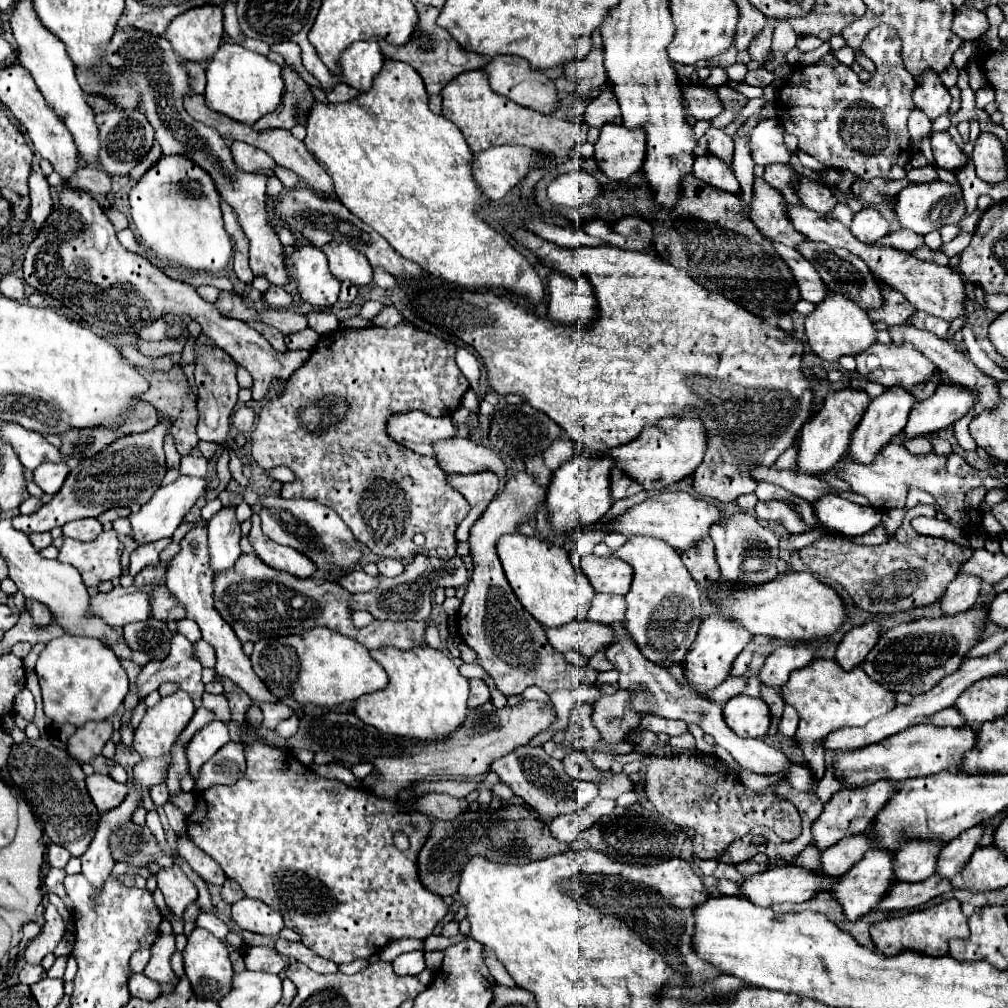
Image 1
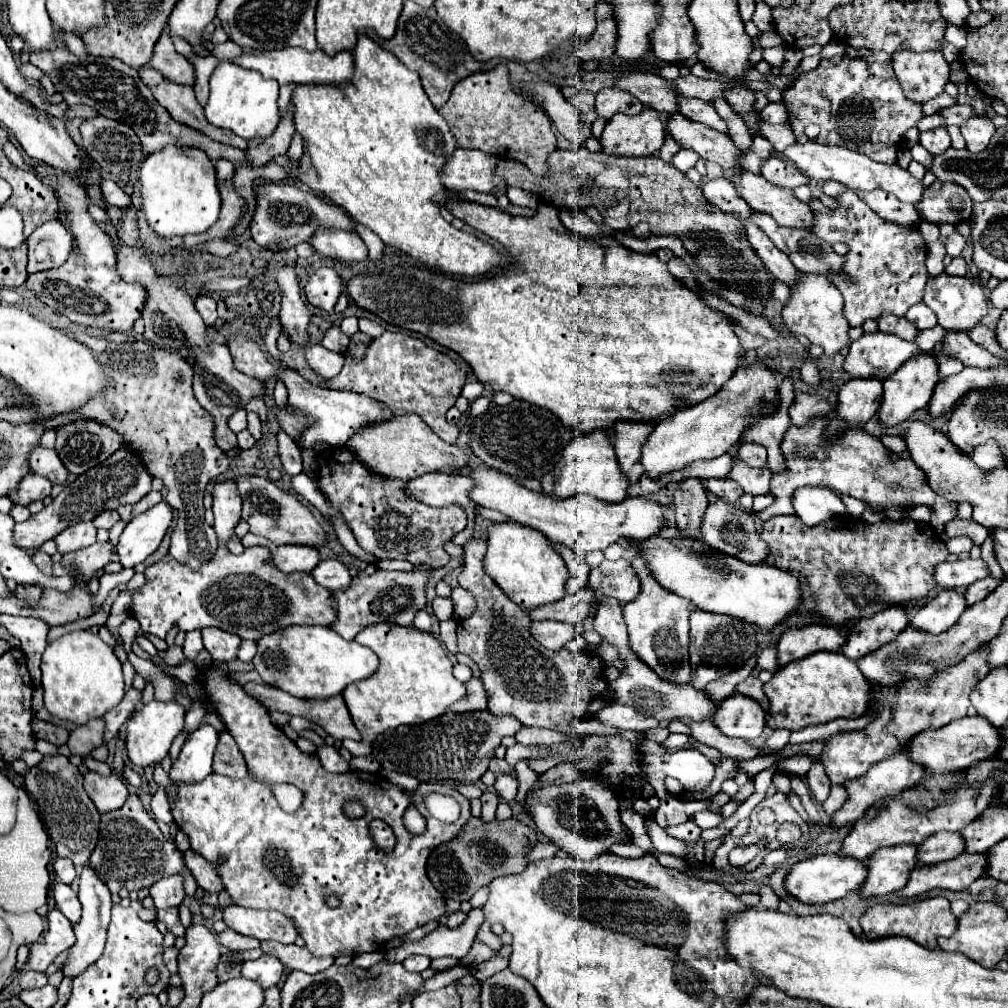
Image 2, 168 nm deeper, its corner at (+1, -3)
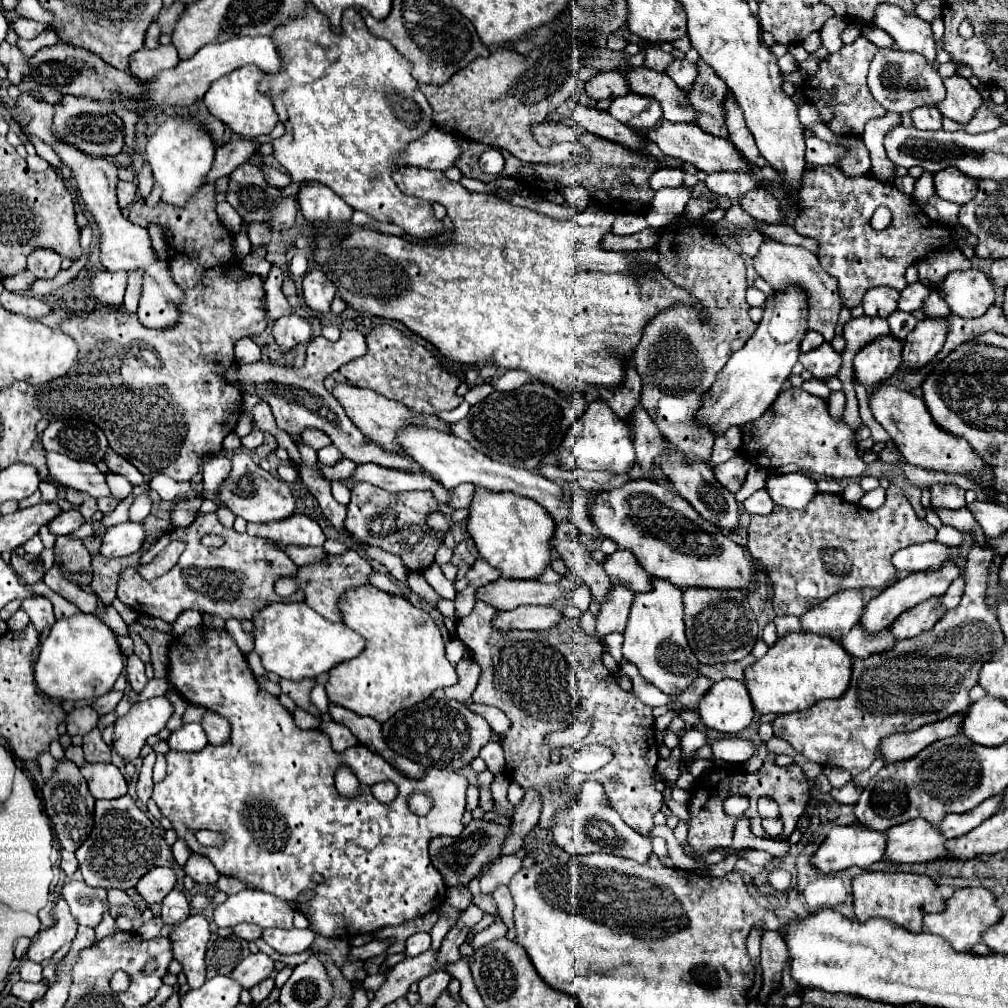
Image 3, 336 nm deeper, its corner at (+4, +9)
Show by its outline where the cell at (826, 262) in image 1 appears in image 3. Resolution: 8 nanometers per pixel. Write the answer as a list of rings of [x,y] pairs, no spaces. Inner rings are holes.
[[[765,189],[747,191],[745,195],[739,197],[739,203],[741,203],[743,211],[749,213],[757,221],[779,223],[779,219],[785,217],[785,211],[783,211],[781,203],[771,193],[767,193]]]

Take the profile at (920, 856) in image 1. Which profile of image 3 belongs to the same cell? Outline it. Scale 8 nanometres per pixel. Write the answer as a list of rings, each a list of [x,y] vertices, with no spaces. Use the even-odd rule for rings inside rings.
[[[999,793],[999,797],[991,797],[989,801],[983,801],[983,805],[977,805],[975,809],[971,809],[967,813],[951,813],[941,821],[939,831],[943,835],[947,835],[949,839],[965,835],[971,829],[975,829],[977,825],[981,825],[985,819],[989,819],[995,811],[999,811],[1001,801],[1003,801],[1003,793]]]

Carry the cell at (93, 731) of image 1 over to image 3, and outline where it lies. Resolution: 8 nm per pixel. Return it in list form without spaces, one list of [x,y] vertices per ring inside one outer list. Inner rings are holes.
[[[79,707],[73,709],[67,715],[67,733],[73,735],[87,735],[95,725],[97,725],[99,715],[95,713],[93,707]]]

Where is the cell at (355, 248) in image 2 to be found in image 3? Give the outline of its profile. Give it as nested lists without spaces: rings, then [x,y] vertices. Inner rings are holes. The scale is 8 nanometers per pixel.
[[[309,181],[299,189],[297,201],[305,219],[315,225],[323,225],[329,219],[349,221],[353,215],[353,209],[339,195],[335,195],[329,187],[315,181],[313,183]]]

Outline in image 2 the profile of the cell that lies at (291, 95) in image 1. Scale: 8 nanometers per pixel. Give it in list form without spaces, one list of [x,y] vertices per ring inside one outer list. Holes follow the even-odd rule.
[[[290,103],[284,117],[280,119],[276,131],[270,137],[248,141],[248,151],[246,151],[248,159],[254,165],[262,165],[270,159],[276,159],[278,155],[284,155],[290,147],[292,133],[294,133],[294,105]]]

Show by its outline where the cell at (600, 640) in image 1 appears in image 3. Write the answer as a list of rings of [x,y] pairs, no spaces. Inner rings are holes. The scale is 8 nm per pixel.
[[[521,605],[519,609],[513,611],[503,611],[497,613],[491,621],[491,625],[499,631],[507,629],[535,629],[535,631],[545,631],[553,625],[557,625],[561,619],[561,611],[555,607],[535,607],[535,605]]]

